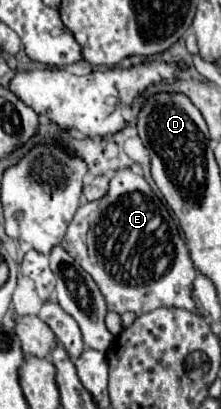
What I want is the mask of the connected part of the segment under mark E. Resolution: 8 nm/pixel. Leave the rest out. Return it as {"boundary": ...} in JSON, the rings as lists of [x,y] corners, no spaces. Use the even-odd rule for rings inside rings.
{"boundary":[[[131,168],[117,170],[109,182],[109,192],[95,200],[85,202],[73,222],[69,224],[67,232],[85,232],[85,254],[79,252],[79,264],[93,276],[99,290],[103,292],[107,300],[107,308],[123,314],[123,312],[135,312],[137,316],[151,312],[155,308],[185,308],[189,312],[197,312],[197,304],[193,300],[193,280],[197,276],[195,266],[191,264],[189,252],[185,242],[179,236],[179,230],[169,214],[169,210],[163,206],[163,202],[155,196],[147,180],[139,174],[135,174]]]}

